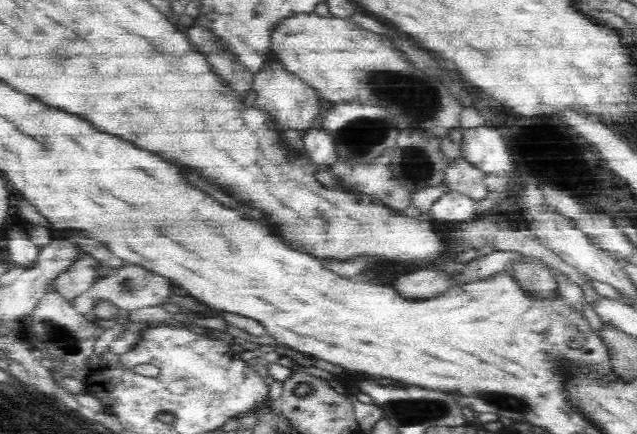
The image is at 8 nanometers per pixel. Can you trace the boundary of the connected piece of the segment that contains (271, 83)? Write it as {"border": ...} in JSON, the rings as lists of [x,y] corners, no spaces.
{"border":[[[277,60],[261,64],[261,68],[254,73],[253,86],[257,94],[255,104],[269,109],[277,117],[279,126],[303,130],[313,126],[314,118],[319,113],[319,91],[294,72],[286,70]]]}

